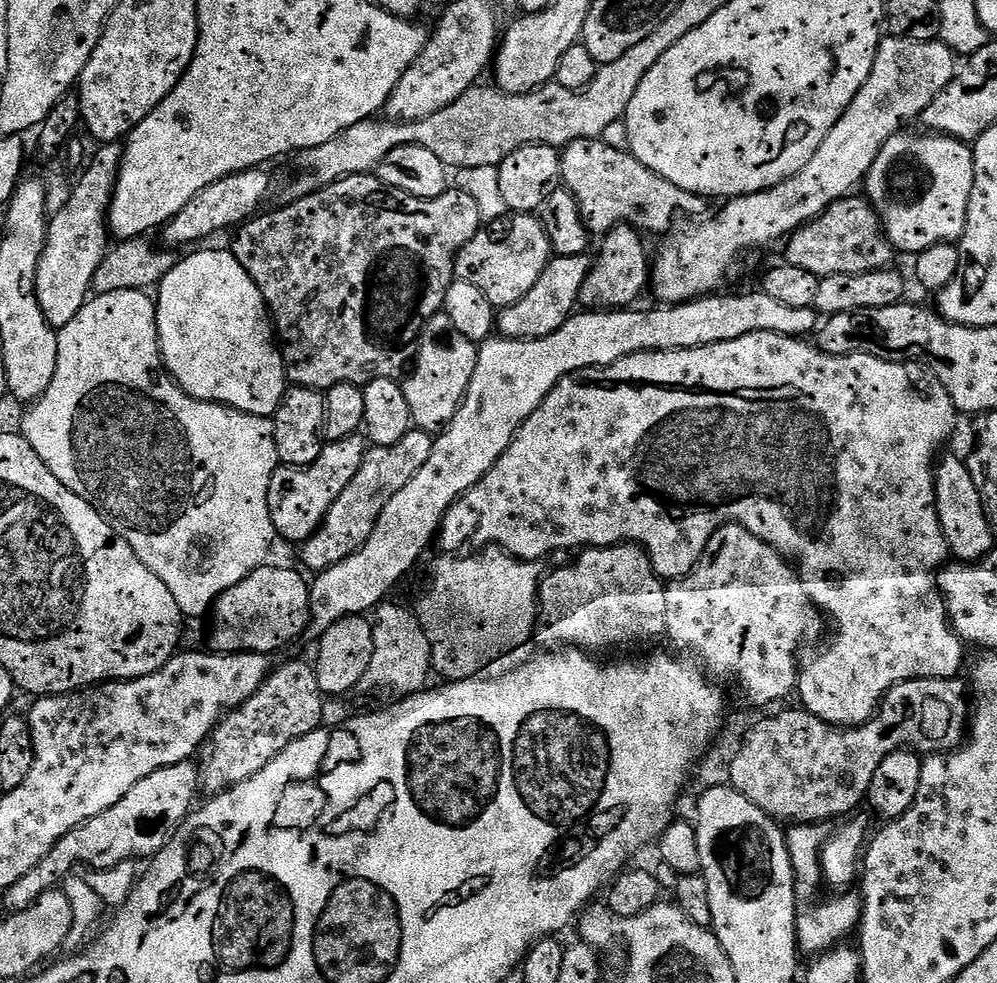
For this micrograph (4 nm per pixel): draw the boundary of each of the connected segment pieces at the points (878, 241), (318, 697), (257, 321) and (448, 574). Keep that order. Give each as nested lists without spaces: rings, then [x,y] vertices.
[[[849,194],[845,196],[843,200],[834,202],[826,211],[824,211],[823,214],[821,214],[821,216],[811,220],[809,224],[803,224],[802,227],[797,228],[795,232],[791,233],[786,240],[788,249],[785,250],[783,259],[790,266],[798,266],[798,270],[810,270],[810,274],[814,274],[815,276],[819,276],[821,278],[833,276],[834,274],[866,274],[870,270],[882,270],[883,268],[893,267],[894,261],[892,261],[892,256],[894,257],[894,249],[888,240],[888,237],[884,234],[884,228],[880,224],[880,215],[876,213],[875,208],[868,203],[867,199],[861,198],[859,195],[857,196],[858,197],[856,197],[856,194]]]
[[[292,660],[275,669],[260,689],[239,708],[231,709],[212,730],[208,757],[202,763],[202,788],[219,794],[258,774],[290,742],[321,727],[326,697],[318,686],[315,667]]]
[[[208,248],[205,252],[196,252],[193,256],[186,257],[185,260],[183,258],[177,259],[176,265],[160,279],[159,292],[160,297],[157,295],[154,303],[156,306],[156,325],[160,335],[160,355],[167,371],[172,379],[179,384],[180,389],[186,394],[190,394],[195,400],[205,400],[211,404],[227,404],[229,408],[235,408],[237,412],[245,412],[251,416],[275,417],[286,391],[284,358],[278,351],[278,337],[274,331],[268,304],[262,298],[262,290],[258,290],[254,278],[250,278],[250,274],[246,274],[246,270],[242,270],[236,255],[231,250],[224,249],[223,252],[220,248]]]
[[[495,546],[479,554],[441,557],[436,564],[436,581],[429,601],[422,601],[419,608],[432,643],[432,667],[444,675],[445,681],[471,680],[495,656],[512,652],[533,639],[538,623],[541,565],[518,560]]]

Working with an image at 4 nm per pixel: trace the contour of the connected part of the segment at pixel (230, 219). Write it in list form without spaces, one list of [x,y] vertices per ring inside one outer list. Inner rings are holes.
[[[263,167],[250,168],[246,172],[235,172],[232,176],[206,186],[206,190],[202,190],[189,204],[182,206],[176,217],[164,225],[162,235],[165,242],[163,243],[165,245],[196,244],[199,240],[222,231],[223,228],[235,229],[253,219],[265,207],[264,199],[272,188],[272,180],[264,171]]]

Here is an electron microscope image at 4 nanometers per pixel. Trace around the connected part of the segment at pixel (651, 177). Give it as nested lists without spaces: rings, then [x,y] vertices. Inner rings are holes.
[[[601,138],[575,140],[563,145],[560,179],[563,187],[574,194],[580,207],[580,217],[592,234],[608,233],[620,224],[632,225],[644,234],[664,234],[677,223],[676,215],[679,212],[685,212],[688,218],[705,215],[705,197],[682,190],[674,186],[674,182],[666,182],[666,178],[642,166],[642,162],[638,162],[631,152],[608,146]]]

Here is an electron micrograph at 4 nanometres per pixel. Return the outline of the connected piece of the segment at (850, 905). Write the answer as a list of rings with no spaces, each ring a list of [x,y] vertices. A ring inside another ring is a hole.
[[[792,824],[786,832],[796,879],[796,946],[803,955],[805,952],[811,958],[841,947],[847,941],[844,939],[859,929],[864,915],[864,902],[861,893],[856,890],[844,890],[833,895],[836,896],[833,900],[820,901],[820,855],[830,837],[829,829],[826,829],[824,824]]]

